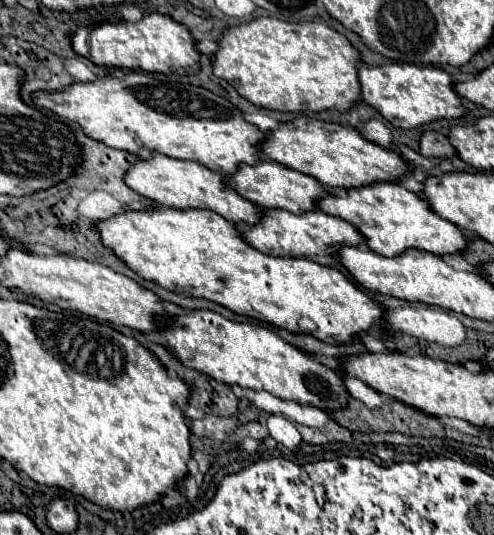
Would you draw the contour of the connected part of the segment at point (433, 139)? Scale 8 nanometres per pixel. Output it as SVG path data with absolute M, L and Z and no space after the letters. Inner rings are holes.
M425 131L419 139L419 153L425 157L439 157L449 159L455 155L455 149L447 141L447 137L439 131Z

